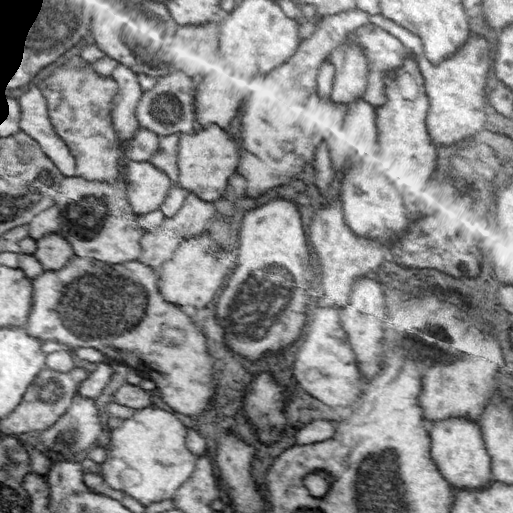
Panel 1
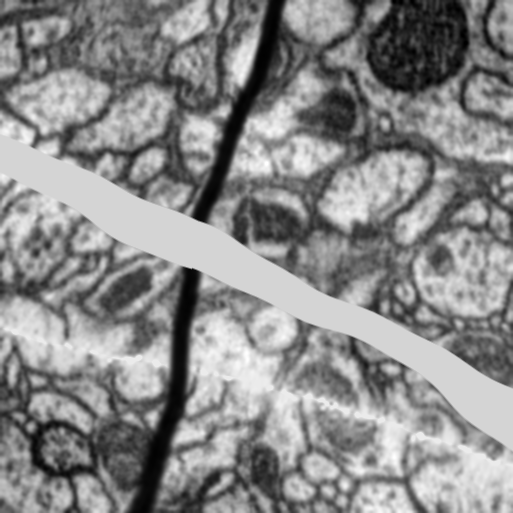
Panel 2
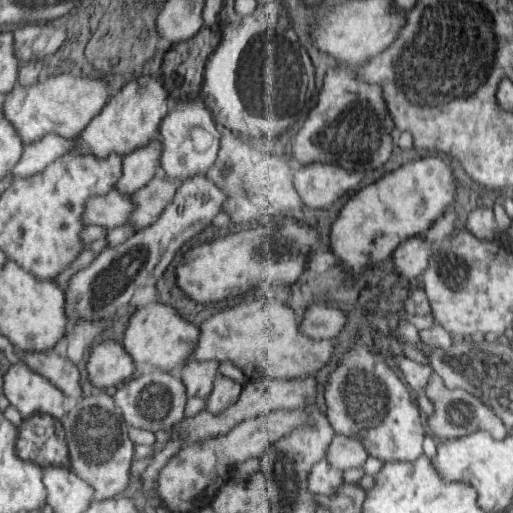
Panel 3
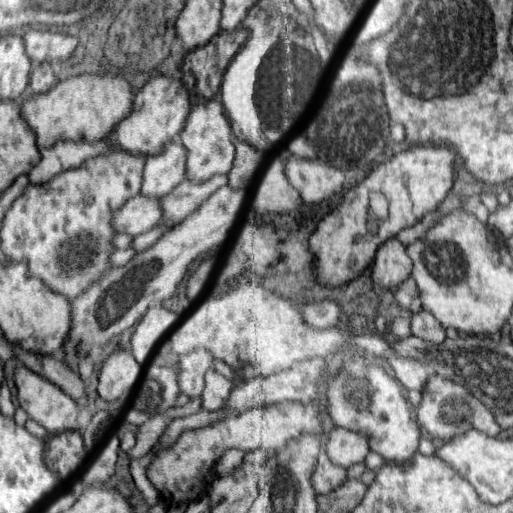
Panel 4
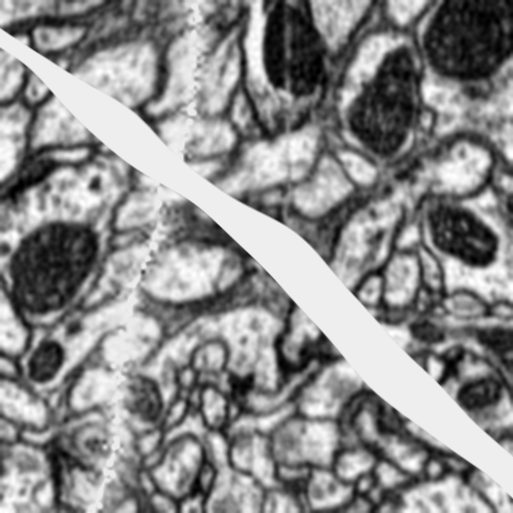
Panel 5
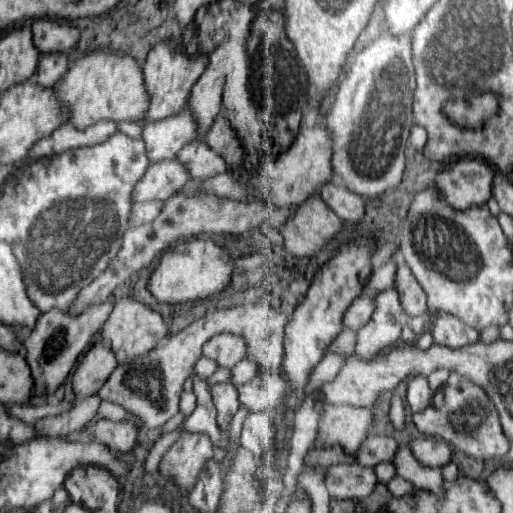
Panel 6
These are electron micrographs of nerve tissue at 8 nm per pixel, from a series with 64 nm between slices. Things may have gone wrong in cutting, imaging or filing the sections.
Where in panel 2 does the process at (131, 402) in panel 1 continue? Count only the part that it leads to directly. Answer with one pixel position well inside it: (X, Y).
(404, 291)

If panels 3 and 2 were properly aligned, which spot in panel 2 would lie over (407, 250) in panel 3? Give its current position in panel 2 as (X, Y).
(393, 231)

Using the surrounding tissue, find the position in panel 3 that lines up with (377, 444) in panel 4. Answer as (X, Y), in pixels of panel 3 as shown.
(384, 449)

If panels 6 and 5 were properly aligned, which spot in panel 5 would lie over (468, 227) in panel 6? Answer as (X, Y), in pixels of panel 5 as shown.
(478, 210)

